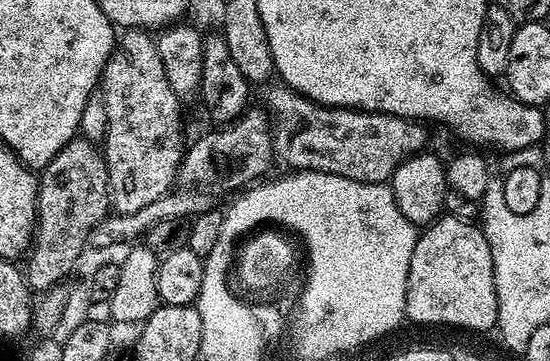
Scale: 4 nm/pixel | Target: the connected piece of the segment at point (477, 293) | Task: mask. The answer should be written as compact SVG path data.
M443 216L418 234L406 281L405 317L414 322L439 322L442 326L463 326L466 330L491 330L497 327L497 288L493 256L481 225Z

